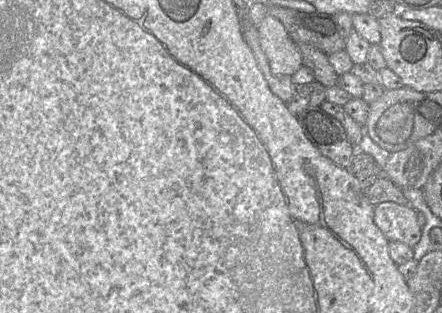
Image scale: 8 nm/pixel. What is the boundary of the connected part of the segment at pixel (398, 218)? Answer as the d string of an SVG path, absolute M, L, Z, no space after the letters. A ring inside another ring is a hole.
M380 203L374 207L374 221L389 242L398 241L413 248L422 237L417 212L410 206Z

